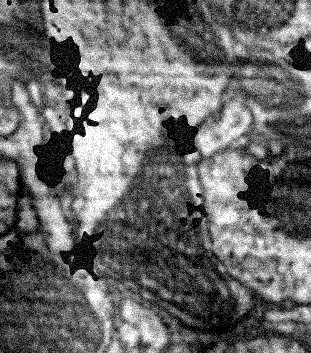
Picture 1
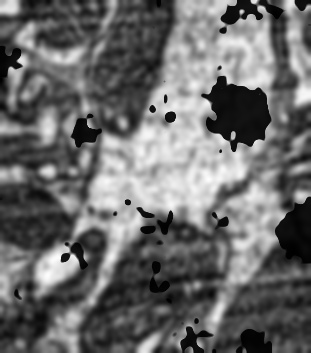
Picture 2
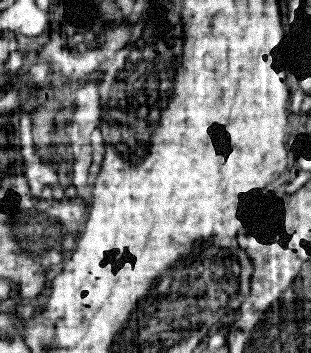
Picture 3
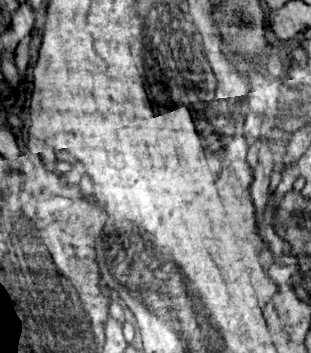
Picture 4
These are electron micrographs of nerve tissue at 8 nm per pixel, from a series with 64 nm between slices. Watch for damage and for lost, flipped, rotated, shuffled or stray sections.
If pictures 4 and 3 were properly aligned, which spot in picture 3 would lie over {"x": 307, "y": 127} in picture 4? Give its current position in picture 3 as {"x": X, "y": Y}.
{"x": 41, "y": 141}

